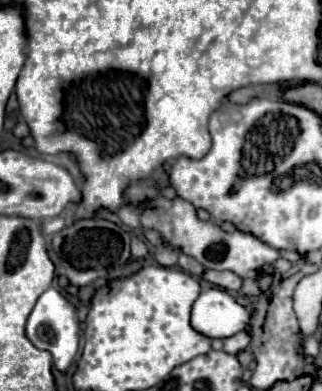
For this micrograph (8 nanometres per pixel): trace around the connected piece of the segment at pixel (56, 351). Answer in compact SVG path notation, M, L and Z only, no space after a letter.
M50 287L36 303L26 323L26 335L38 349L46 349L54 355L54 367L66 371L78 351L78 317L76 307L54 287Z

